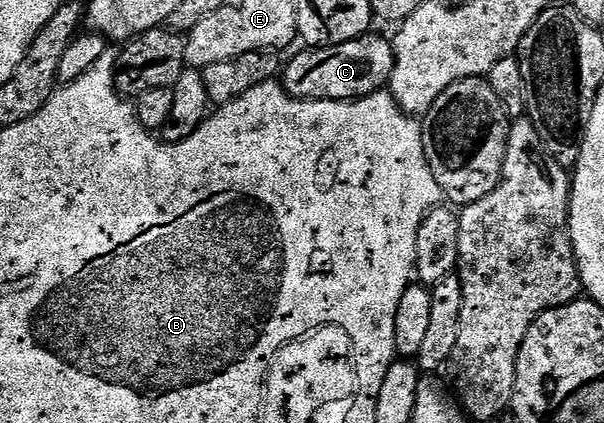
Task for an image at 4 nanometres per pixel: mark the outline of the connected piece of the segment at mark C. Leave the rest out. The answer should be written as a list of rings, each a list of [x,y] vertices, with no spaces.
[[[367,33],[335,47],[302,49],[299,55],[285,60],[280,82],[295,99],[363,99],[389,84],[394,68],[394,44],[382,35]]]

